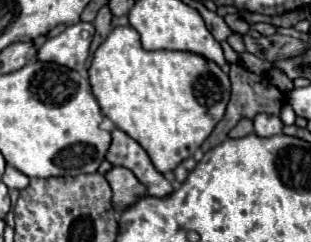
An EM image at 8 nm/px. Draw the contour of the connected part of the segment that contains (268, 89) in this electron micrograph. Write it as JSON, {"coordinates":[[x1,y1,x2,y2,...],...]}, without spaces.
{"coordinates":[[232,64,230,66,230,82,232,82,232,96,230,96,230,102,228,102,228,108,226,108,226,114,224,118,216,124,214,132,208,136,208,140,202,144,202,150,210,150,214,146,218,146,220,142,224,142,228,138,228,132,238,124,240,118,254,118,256,114,260,112,266,112,266,114,278,114,282,104,284,104,284,94,270,84,270,80,266,76,258,76,250,70,246,70,242,64]]}

